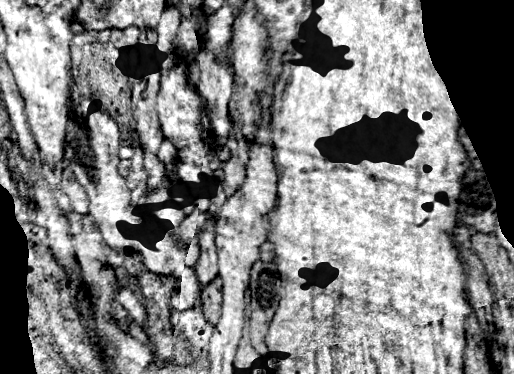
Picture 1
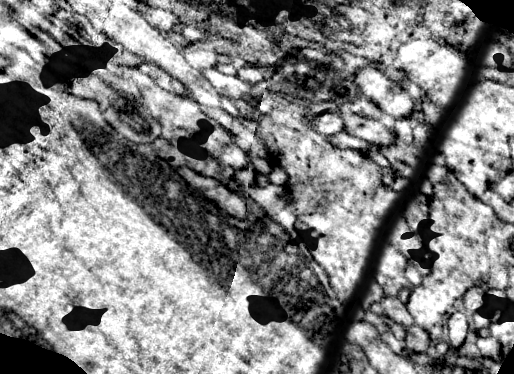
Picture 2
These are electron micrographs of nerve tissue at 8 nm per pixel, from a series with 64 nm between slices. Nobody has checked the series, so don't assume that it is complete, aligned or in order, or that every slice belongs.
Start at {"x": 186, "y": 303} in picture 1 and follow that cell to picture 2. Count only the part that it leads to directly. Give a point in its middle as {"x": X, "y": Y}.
{"x": 232, "y": 87}

